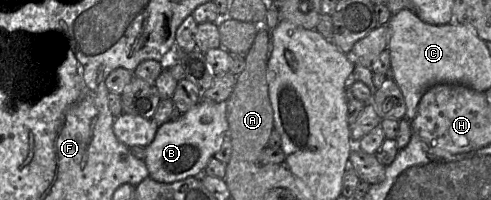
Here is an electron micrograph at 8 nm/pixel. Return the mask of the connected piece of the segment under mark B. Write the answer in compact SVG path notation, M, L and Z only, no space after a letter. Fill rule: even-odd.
M202 100L186 113L182 113L176 121L160 125L153 141L145 147L144 162L149 178L162 183L173 183L200 176L208 161L220 149L227 131L226 101Z

